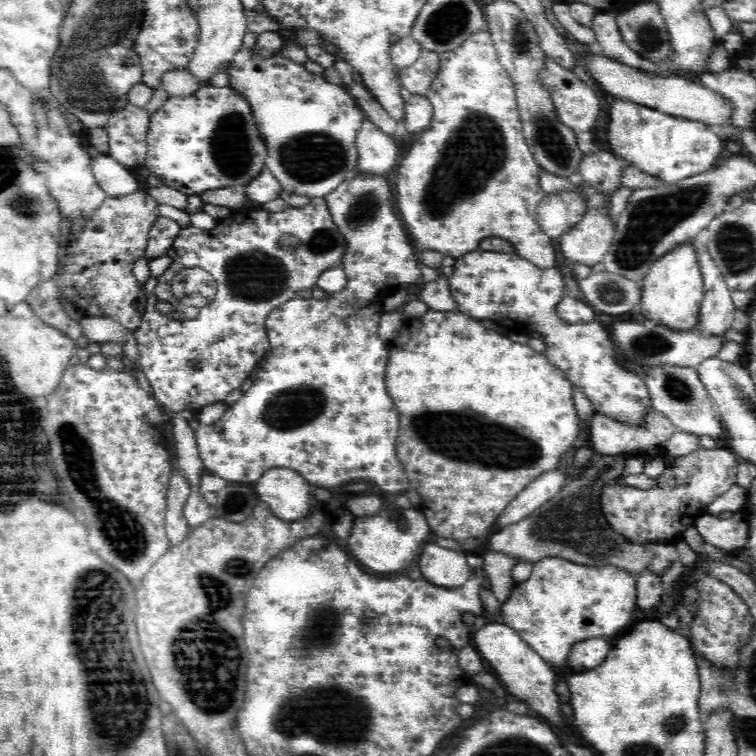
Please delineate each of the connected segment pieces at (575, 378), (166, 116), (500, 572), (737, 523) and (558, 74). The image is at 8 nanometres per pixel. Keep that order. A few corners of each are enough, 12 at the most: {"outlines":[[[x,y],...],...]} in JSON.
{"outlines":[[[516,253],[455,259],[470,318],[542,334],[547,362],[596,414],[643,426],[645,379],[600,322],[558,316],[564,278]],[[229,85],[169,96],[144,165],[187,195],[245,186],[267,148]],[[489,550],[483,569],[498,602],[516,584],[511,568],[518,557]],[[745,513],[694,522],[699,535],[722,551],[746,547]],[[548,55],[538,73],[558,119],[590,131],[596,92]]]}

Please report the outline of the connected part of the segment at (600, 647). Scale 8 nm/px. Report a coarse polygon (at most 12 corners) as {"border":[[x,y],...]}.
{"border":[[604,637],[578,642],[565,664],[594,668],[610,647]]}

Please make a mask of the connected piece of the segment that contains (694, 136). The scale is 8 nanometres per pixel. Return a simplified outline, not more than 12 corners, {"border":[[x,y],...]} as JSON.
{"border":[[613,100],[613,152],[669,183],[716,167],[706,124]]}

